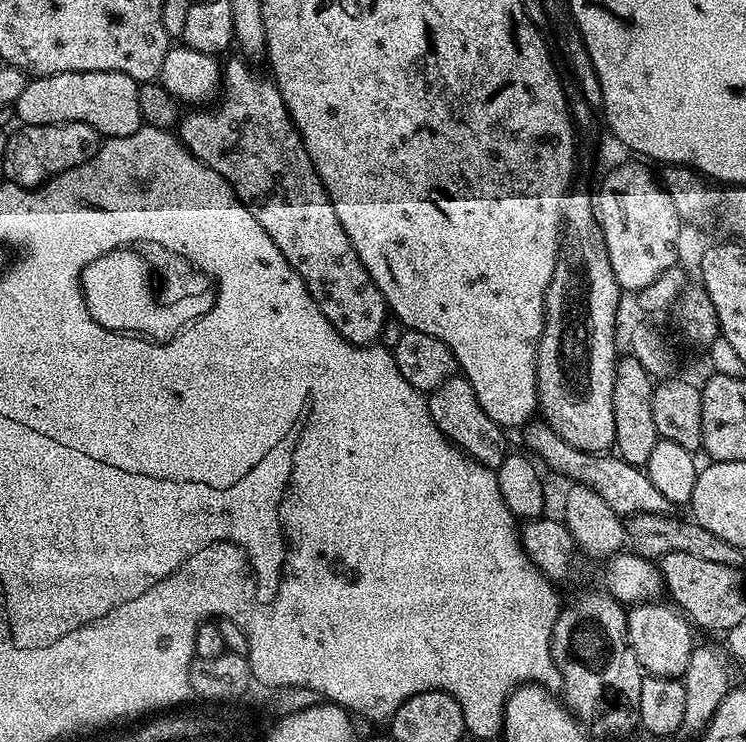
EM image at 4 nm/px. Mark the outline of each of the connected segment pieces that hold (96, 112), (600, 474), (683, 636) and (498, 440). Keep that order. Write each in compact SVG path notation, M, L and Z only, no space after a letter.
M67 72L53 76L37 76L29 79L22 98L14 105L15 115L21 125L30 124L68 124L72 122L88 123L101 137L125 136L134 134L142 126L138 106L140 84L121 72Z
M540 418L533 419L523 429L522 435L524 435L525 442L528 443L529 450L527 451L541 465L544 463L546 467L553 468L558 475L565 476L572 484L590 486L592 490L602 494L610 510L614 510L622 518L638 514L659 516L669 511L668 500L662 498L662 493L654 487L654 482L650 482L647 471L643 467L628 464L615 454L597 454L578 450L570 446L570 442L562 439L547 422Z
M643 602L631 605L627 609L628 641L634 650L634 658L638 658L641 669L647 675L662 678L683 677L694 647L693 625L688 617L677 611L671 603L654 603Z
M457 374L448 377L442 382L442 386L435 388L433 392L427 393L428 409L430 418L434 418L434 426L442 430L442 434L450 443L455 444L461 452L465 452L482 466L493 470L500 468L502 462L510 455L510 448L504 441L505 429L482 410L470 382L463 375Z

